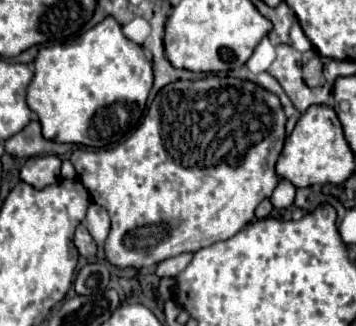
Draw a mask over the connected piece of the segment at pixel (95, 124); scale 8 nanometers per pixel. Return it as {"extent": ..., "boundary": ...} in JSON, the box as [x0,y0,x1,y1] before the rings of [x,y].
{"extent":[27,17,153,149],"boundary":[[[107,17],[75,43],[39,51],[27,105],[39,115],[45,139],[107,149],[139,127],[151,85],[153,69],[143,49],[123,35],[115,19]]]}

